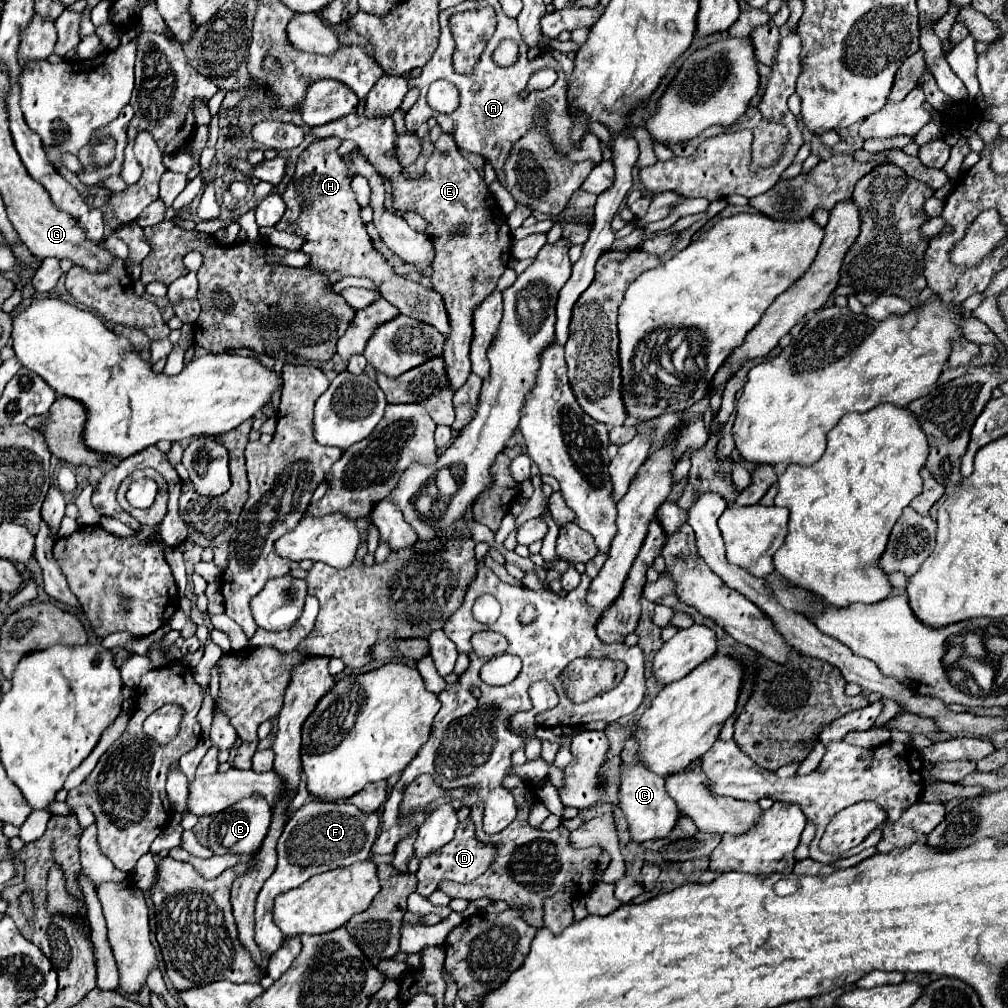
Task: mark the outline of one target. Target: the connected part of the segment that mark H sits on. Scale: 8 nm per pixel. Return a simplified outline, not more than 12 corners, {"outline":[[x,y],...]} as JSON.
{"outline":[[339,138],[311,142],[275,228],[309,268],[365,276],[401,314],[451,326],[439,292],[397,276],[359,216]]}

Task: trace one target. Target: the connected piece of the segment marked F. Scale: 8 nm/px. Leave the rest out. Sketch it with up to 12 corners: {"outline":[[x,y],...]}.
{"outline":[[305,802],[277,842],[257,896],[255,944],[281,948],[273,900],[307,878],[367,860],[379,814]]}

